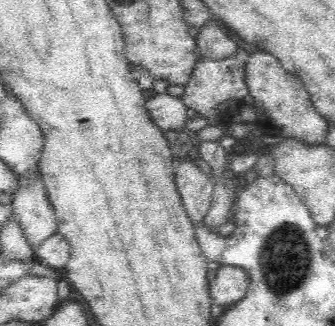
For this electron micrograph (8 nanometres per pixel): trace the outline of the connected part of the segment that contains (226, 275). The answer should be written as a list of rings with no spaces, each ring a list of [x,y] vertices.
[[[222,265],[214,280],[209,282],[209,293],[216,304],[227,308],[246,296],[250,279],[248,273],[239,266]]]

